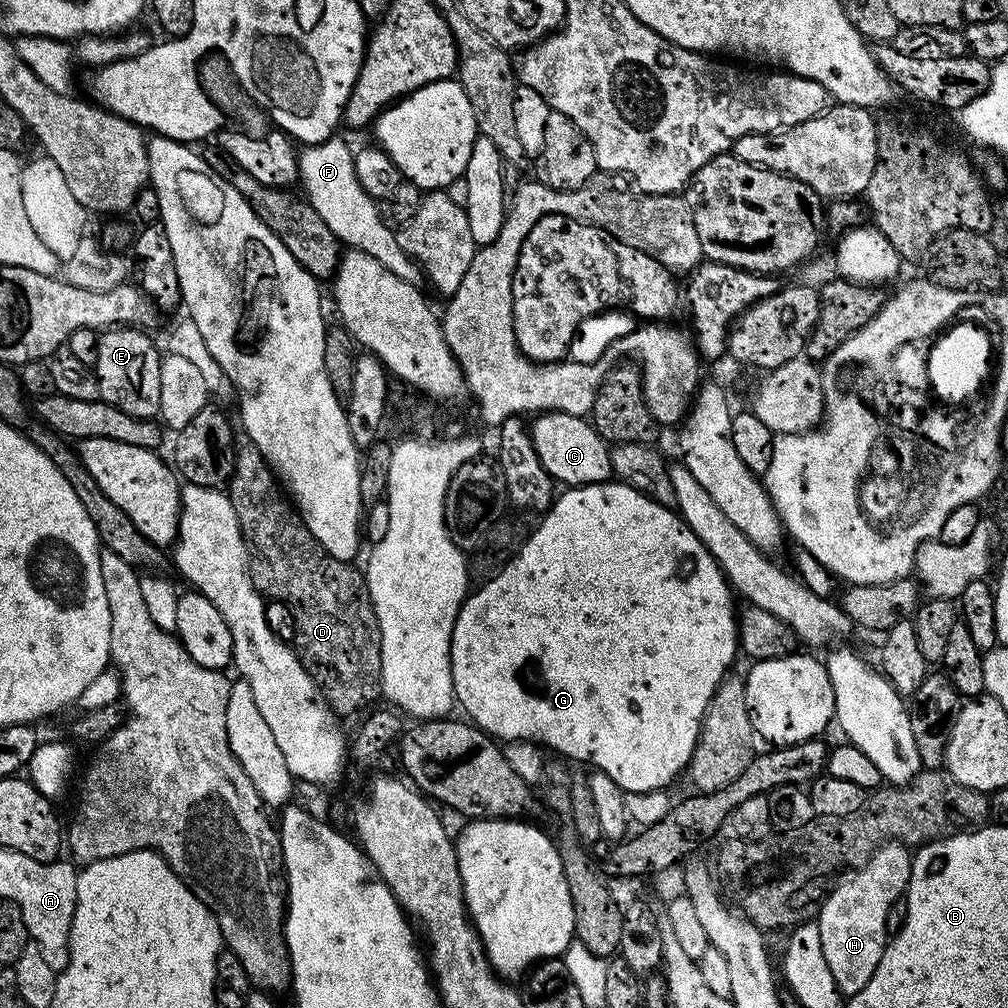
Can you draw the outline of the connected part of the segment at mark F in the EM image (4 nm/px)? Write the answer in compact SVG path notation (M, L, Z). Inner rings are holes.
M333 138L320 144L307 145L303 151L298 156L298 180L301 185L304 183L303 195L314 206L314 210L318 210L322 222L330 226L341 245L370 254L370 258L378 258L378 262L386 266L386 270L398 274L398 278L419 285L422 280L419 264L402 250L396 240L396 232L384 225L384 220L376 209L377 201L368 196L366 190L362 190L354 174L354 152L353 149L348 149L347 142Z

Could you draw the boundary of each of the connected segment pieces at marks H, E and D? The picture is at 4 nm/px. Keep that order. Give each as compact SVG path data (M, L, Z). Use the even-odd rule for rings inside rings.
M890 840L888 843L880 845L876 849L875 854L861 868L849 871L843 877L845 880L825 898L824 905L821 908L819 905L818 916L820 912L820 917L818 917L815 923L818 926L818 934L822 938L822 954L826 954L826 966L830 966L830 974L834 974L834 982L838 986L841 996L845 998L858 994L858 990L862 990L866 986L866 982L870 982L870 978L874 978L874 970L878 970L878 962L882 962L884 948L888 945L890 939L890 934L886 930L886 914L890 914L890 906L894 906L894 902L901 900L908 891L908 883L910 882L910 874L912 873L912 857L913 853L910 851L909 845L901 844L899 840Z
M117 326L101 331L98 358L94 371L100 387L100 399L126 410L139 420L150 420L160 415L160 399L164 393L164 376L160 372L162 352L156 349L147 331L131 326Z
M243 434L237 435L235 442L236 461L226 491L238 514L240 533L244 536L245 547L248 548L248 573L252 585L268 600L283 600L291 606L296 627L294 651L305 668L311 671L313 680L329 705L340 714L352 712L355 708L367 709L372 706L367 704L374 703L376 699L379 701L382 696L382 654L378 618L372 609L372 599L368 597L368 586L364 583L361 569L352 568L356 566L324 551L301 520L299 511L282 491L281 481L272 471L268 459L258 450L256 443Z

